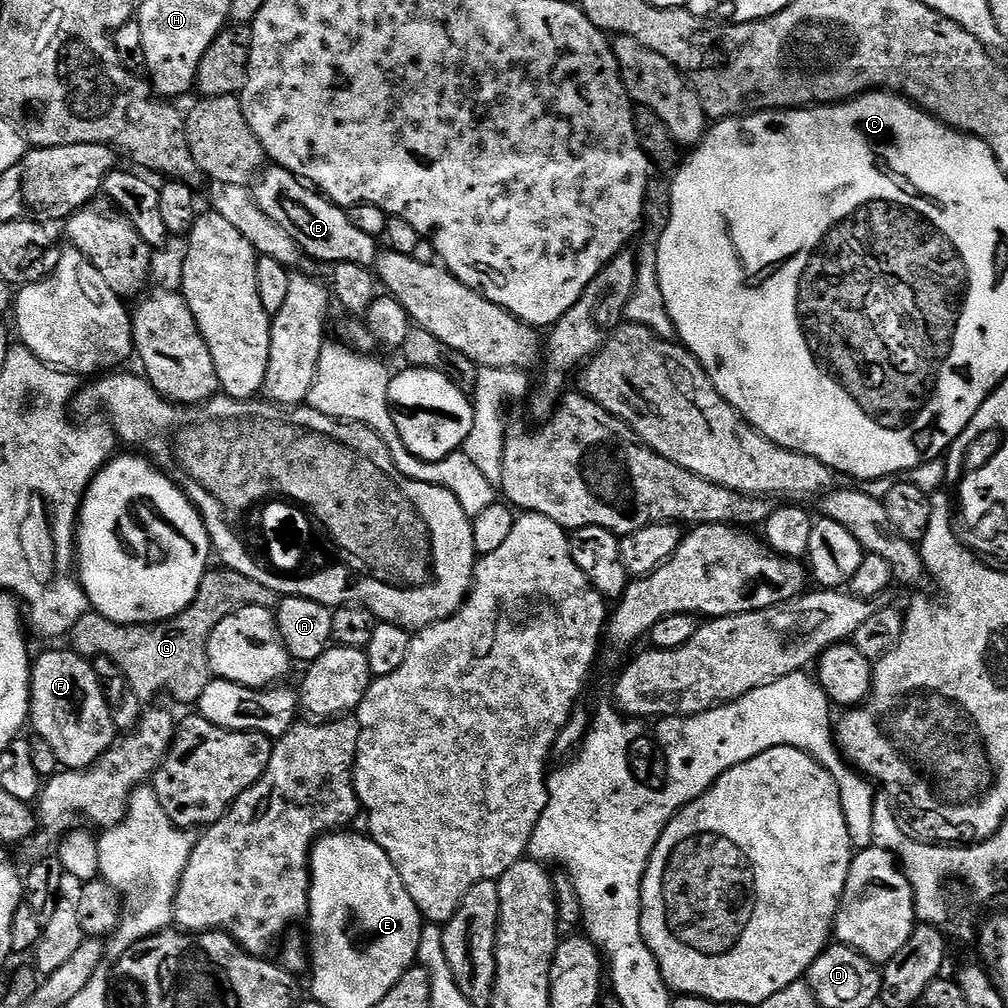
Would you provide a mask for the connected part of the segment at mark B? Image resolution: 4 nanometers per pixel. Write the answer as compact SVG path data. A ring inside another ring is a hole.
M268 166L261 171L251 194L266 218L276 222L300 247L305 257L321 260L325 266L354 262L354 266L372 268L378 255L377 237L358 230L339 204L333 204L317 189L309 186L290 170Z

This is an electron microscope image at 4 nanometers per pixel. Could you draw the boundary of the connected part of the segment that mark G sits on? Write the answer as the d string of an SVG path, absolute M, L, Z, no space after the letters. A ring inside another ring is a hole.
M220 566L205 572L195 602L186 610L182 610L171 620L162 620L159 624L115 624L95 610L89 610L79 622L72 627L70 633L71 647L85 658L105 656L110 663L116 664L115 671L127 680L136 699L141 702L152 700L168 691L180 704L199 705L202 690L206 690L209 680L213 679L208 668L208 643L210 634L214 634L214 626L222 622L222 618L230 618L238 610L246 606L262 606L275 609L278 597L274 590L262 586L262 582L254 582L254 578L246 578L246 574L231 572Z

